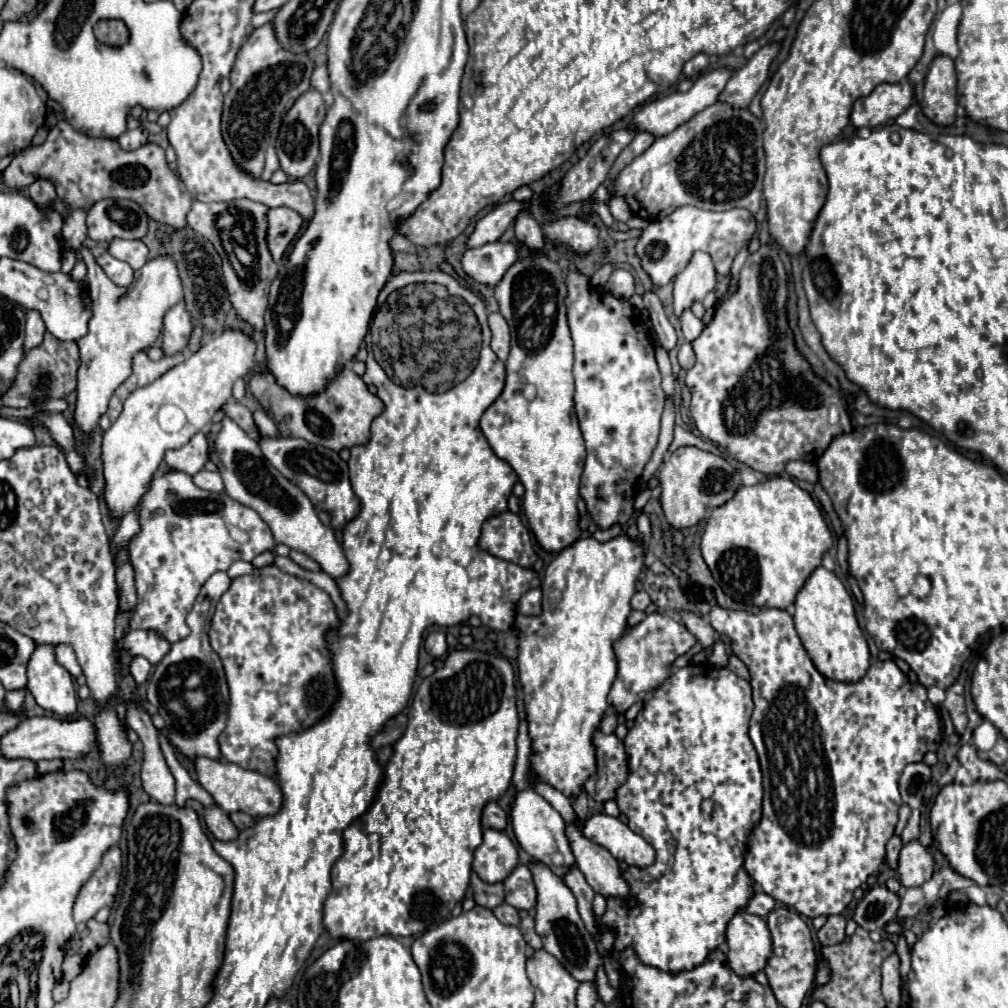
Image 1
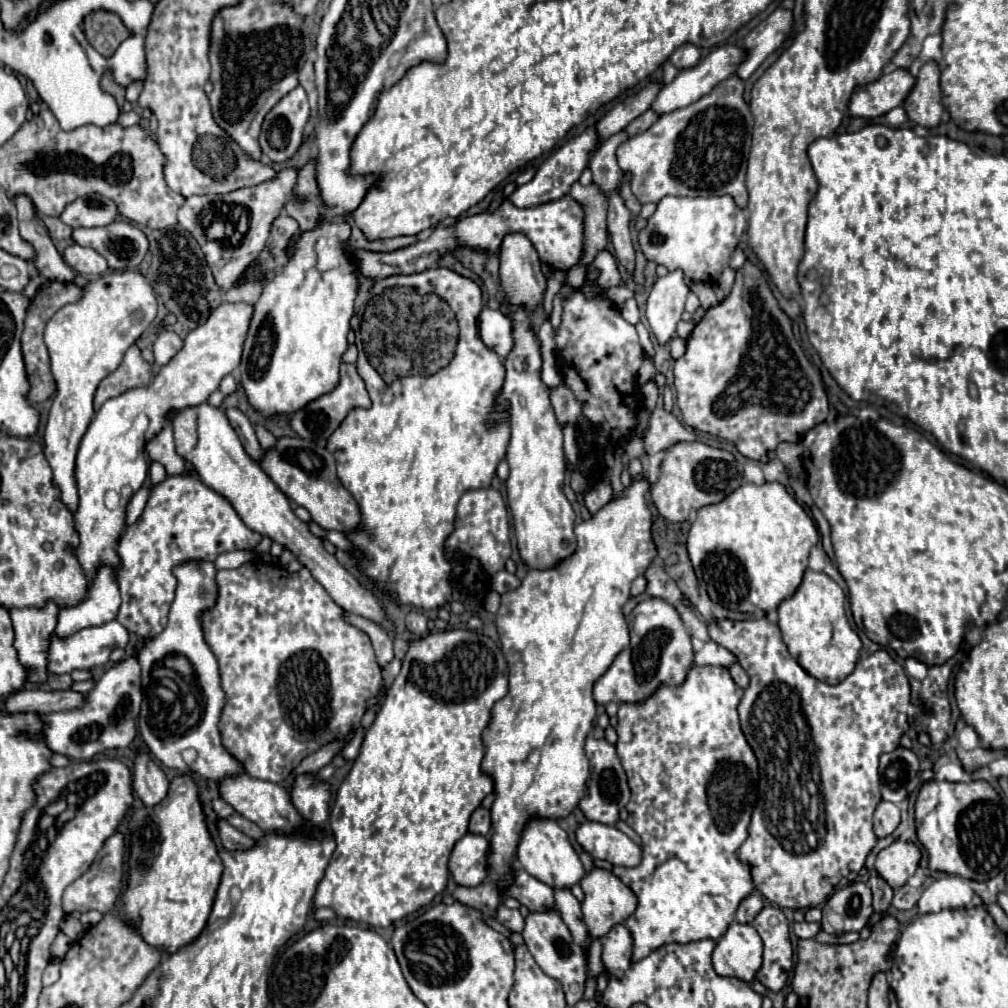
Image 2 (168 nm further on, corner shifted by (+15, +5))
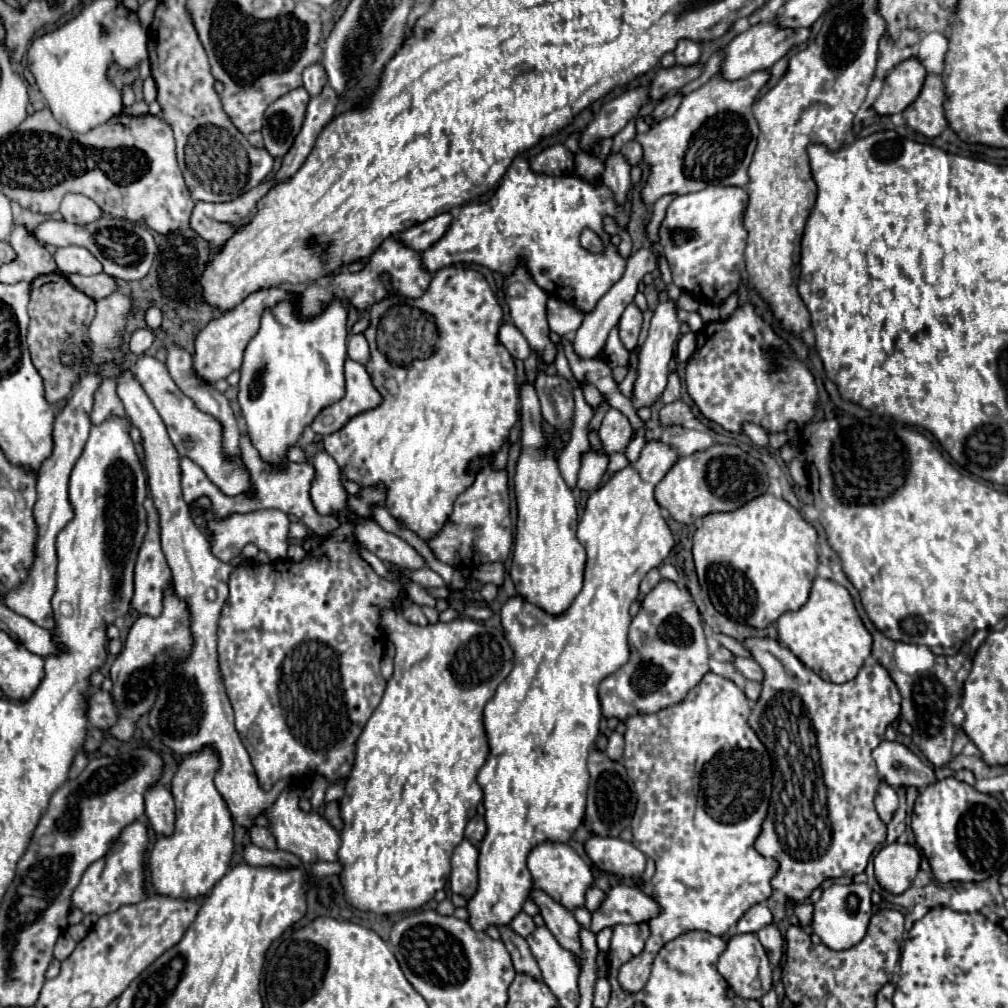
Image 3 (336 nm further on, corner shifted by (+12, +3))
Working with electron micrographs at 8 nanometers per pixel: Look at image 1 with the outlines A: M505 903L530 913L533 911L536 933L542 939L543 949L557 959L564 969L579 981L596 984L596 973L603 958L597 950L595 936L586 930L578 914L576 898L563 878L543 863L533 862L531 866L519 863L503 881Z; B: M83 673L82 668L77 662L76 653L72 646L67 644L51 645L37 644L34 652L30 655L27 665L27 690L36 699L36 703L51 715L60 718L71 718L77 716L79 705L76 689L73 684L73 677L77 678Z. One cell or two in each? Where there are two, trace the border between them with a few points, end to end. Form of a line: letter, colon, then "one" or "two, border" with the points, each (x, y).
A: two, border (529, 866), (536, 891), (536, 903), (533, 911)
B: two, border (57, 646), (54, 650), (55, 659), (73, 676)

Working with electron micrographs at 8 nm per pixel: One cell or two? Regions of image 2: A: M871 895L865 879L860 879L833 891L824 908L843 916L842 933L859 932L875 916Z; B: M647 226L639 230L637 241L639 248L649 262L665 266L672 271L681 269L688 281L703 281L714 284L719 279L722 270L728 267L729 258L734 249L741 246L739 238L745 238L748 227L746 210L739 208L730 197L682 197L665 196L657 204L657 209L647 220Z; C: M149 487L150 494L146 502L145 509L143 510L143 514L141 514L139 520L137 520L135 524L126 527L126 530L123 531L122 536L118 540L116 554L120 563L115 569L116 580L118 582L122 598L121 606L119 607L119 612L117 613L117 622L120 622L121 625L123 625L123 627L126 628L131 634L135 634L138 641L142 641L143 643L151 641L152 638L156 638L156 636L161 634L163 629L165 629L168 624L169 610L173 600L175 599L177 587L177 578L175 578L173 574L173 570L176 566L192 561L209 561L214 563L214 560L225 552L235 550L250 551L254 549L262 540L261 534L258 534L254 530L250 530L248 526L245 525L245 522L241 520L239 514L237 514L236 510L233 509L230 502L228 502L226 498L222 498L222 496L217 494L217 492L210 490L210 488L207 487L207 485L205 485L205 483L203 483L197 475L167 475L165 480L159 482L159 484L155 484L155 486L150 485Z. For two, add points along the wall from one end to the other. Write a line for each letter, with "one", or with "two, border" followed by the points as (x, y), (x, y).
A: one
B: one
C: one

